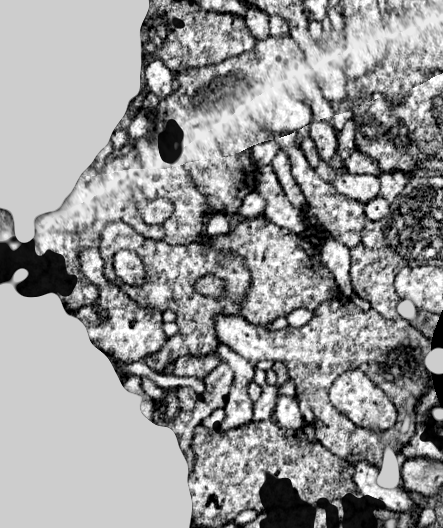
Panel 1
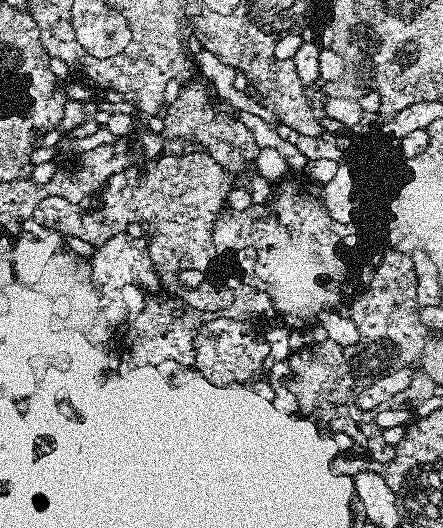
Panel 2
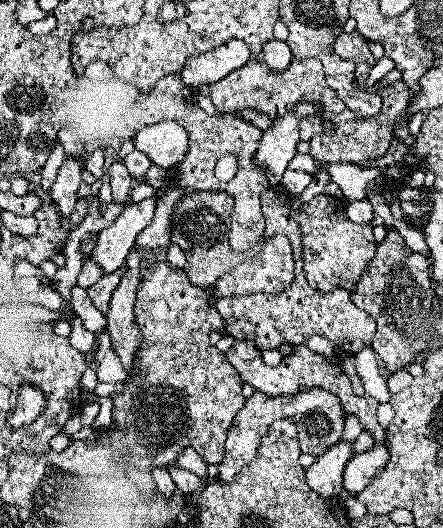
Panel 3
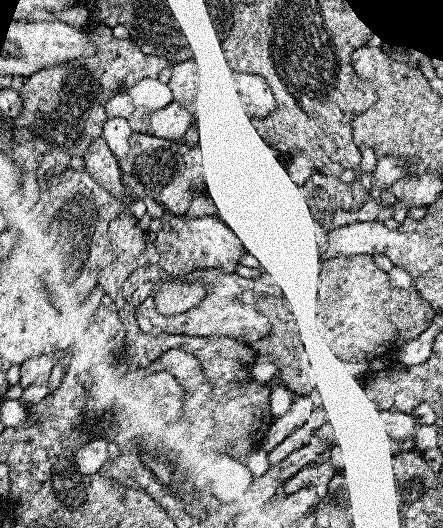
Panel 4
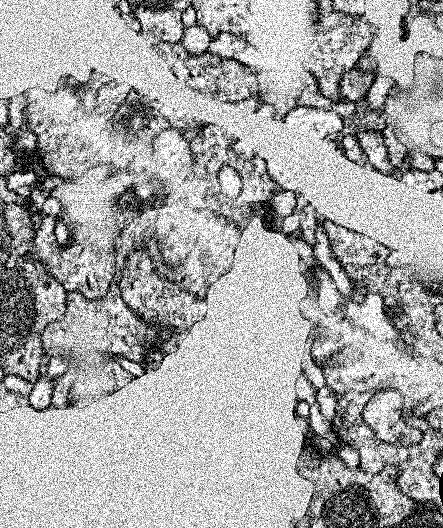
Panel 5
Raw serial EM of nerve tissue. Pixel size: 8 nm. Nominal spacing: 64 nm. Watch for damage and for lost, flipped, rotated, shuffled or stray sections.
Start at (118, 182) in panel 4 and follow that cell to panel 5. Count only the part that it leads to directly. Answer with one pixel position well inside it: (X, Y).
(19, 385)

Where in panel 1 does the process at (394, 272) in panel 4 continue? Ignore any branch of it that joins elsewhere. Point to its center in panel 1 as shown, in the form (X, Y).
(297, 318)

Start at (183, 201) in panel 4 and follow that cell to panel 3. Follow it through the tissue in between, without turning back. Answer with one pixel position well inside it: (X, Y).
(318, 415)

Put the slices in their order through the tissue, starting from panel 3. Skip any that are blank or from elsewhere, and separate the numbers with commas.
3, 5, 2, 1, 4

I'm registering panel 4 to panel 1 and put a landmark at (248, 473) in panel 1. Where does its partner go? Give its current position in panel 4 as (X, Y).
(417, 120)

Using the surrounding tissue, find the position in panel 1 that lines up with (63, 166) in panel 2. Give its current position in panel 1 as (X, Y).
(216, 409)

